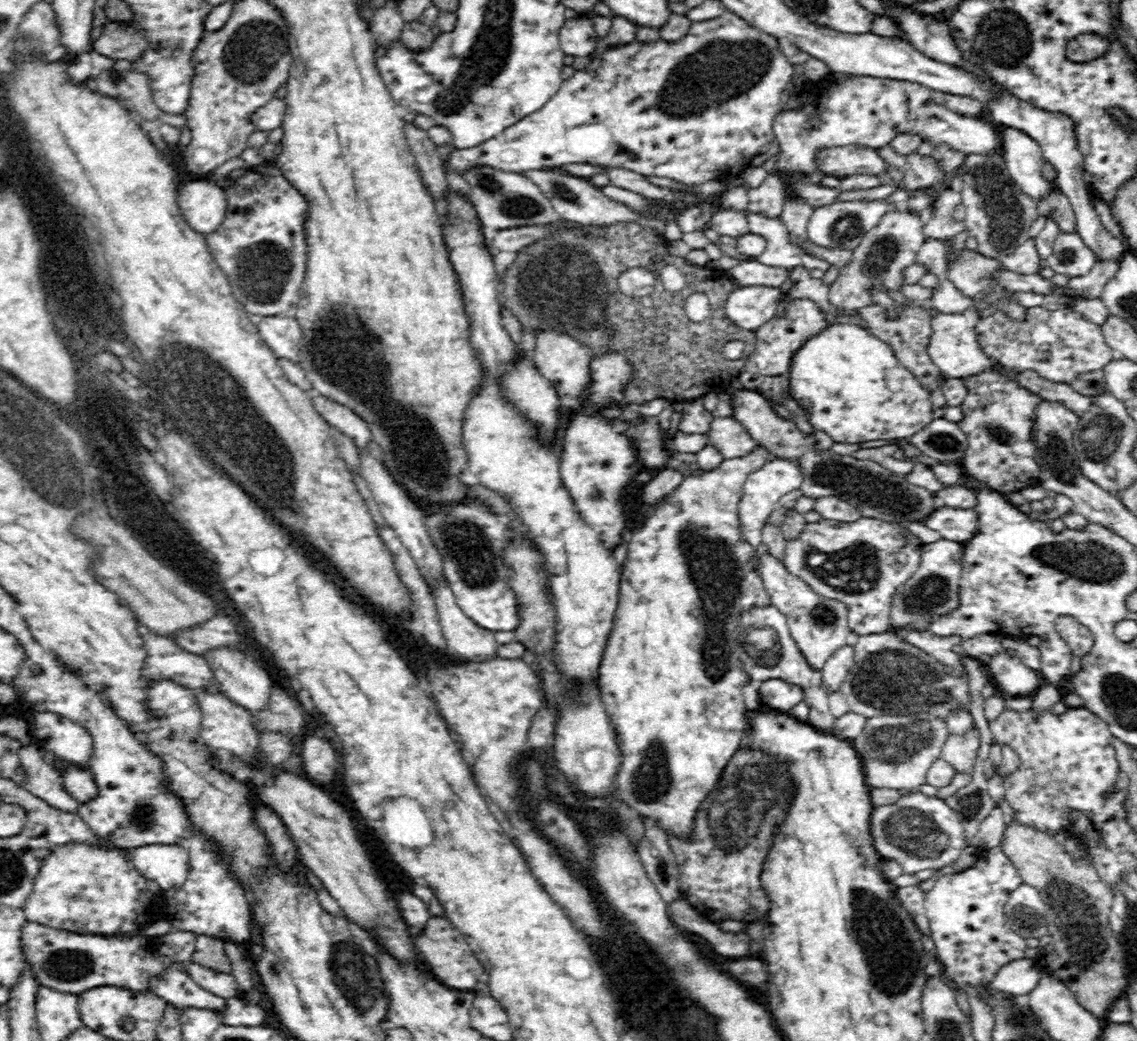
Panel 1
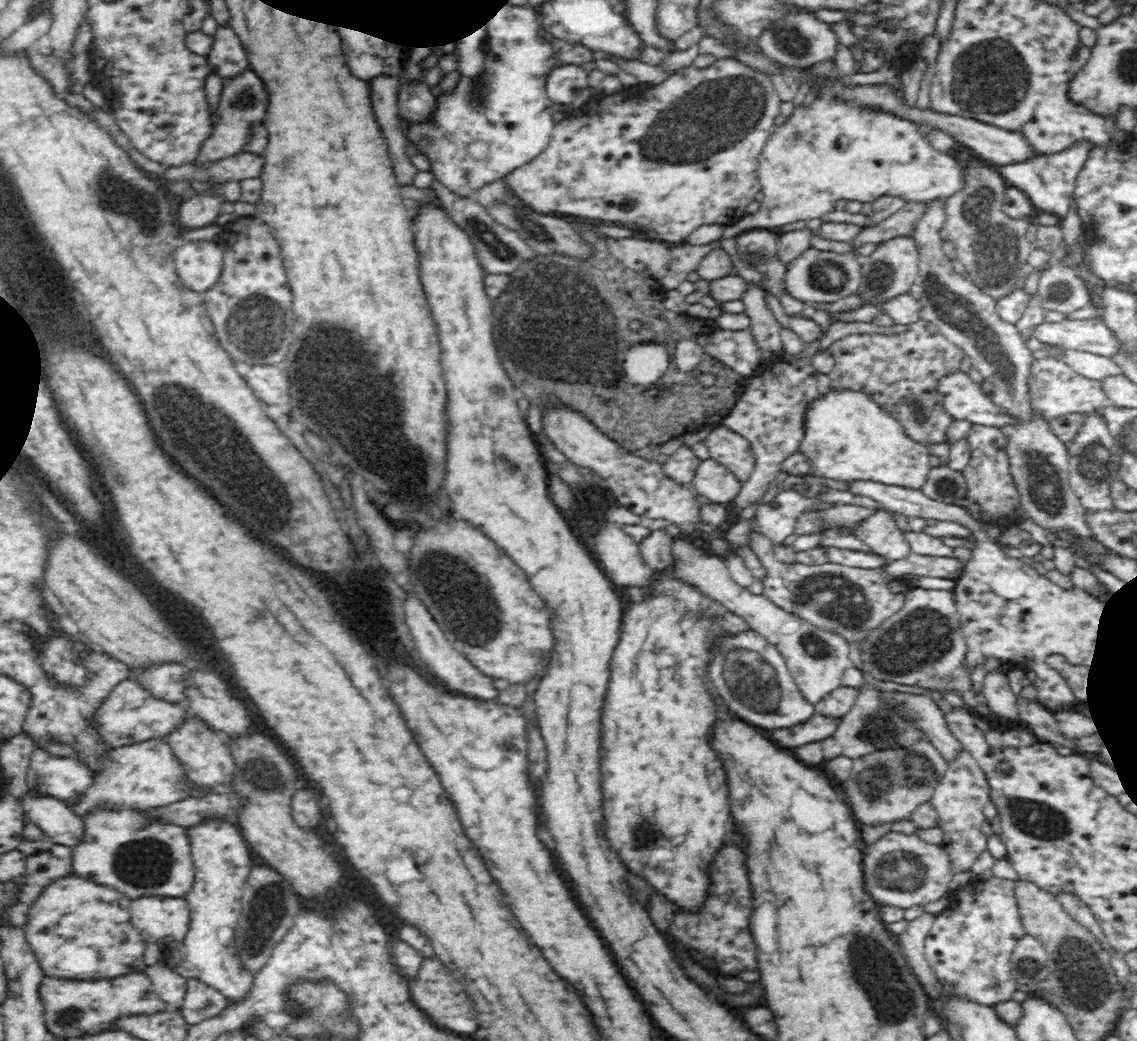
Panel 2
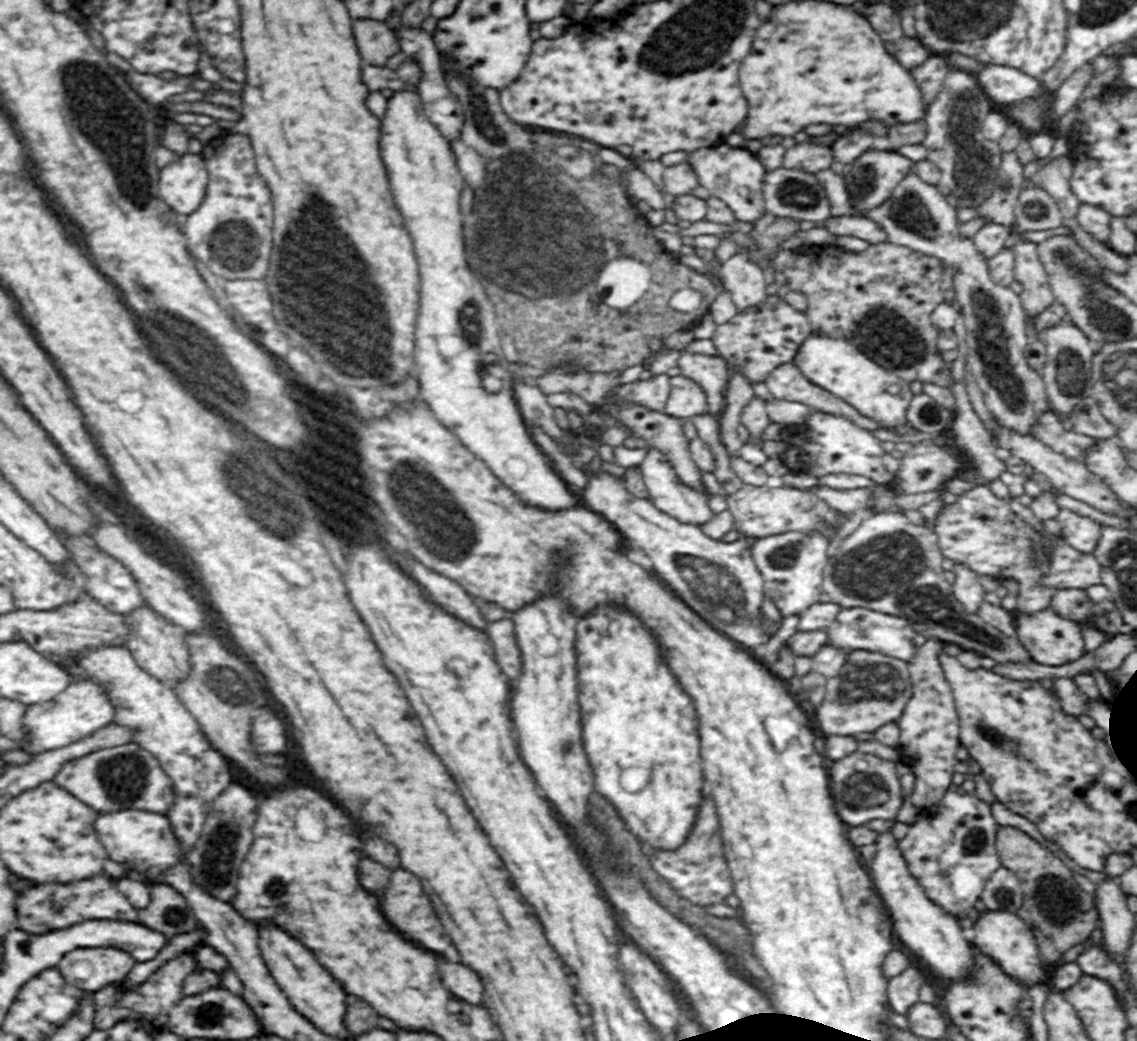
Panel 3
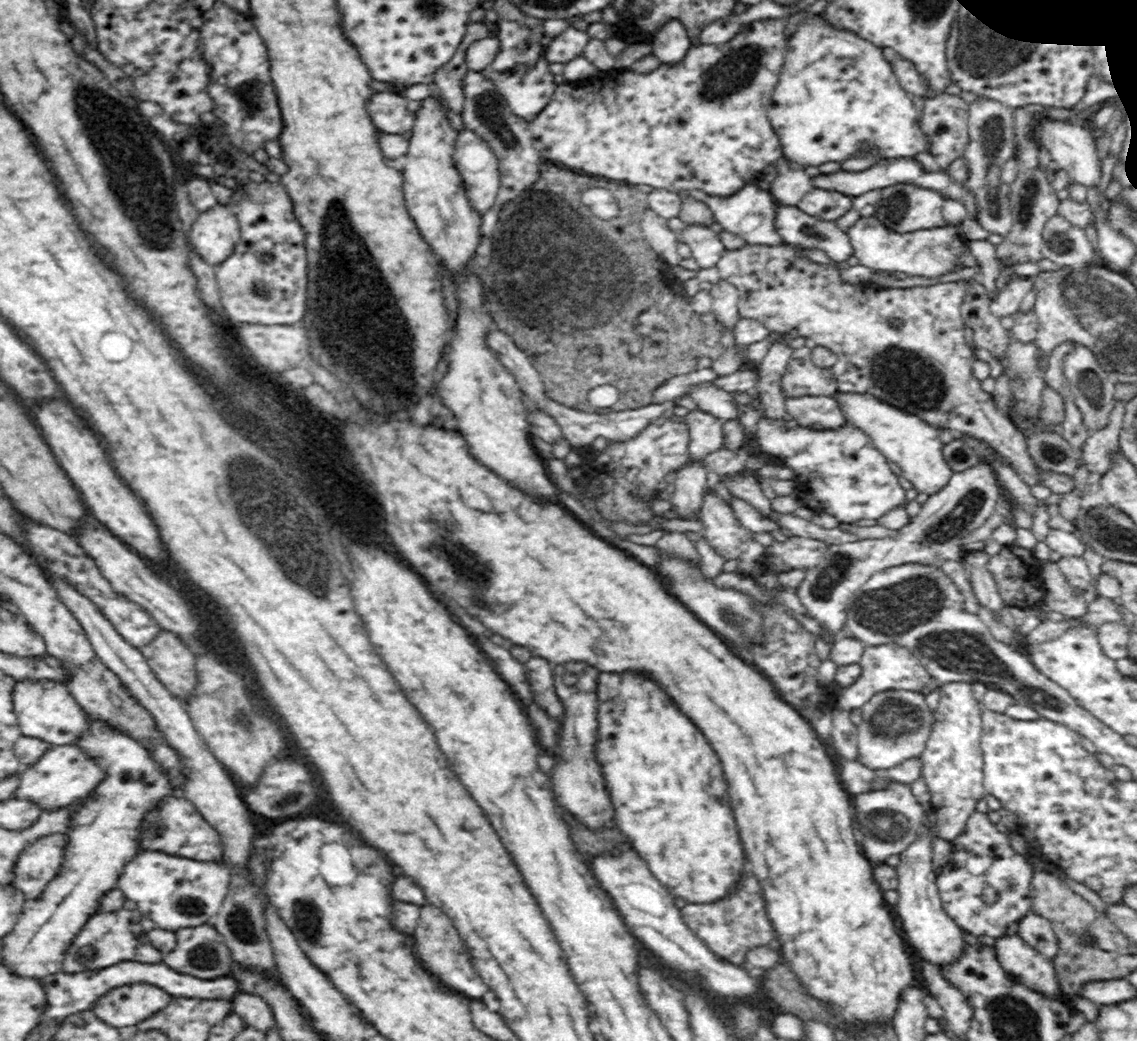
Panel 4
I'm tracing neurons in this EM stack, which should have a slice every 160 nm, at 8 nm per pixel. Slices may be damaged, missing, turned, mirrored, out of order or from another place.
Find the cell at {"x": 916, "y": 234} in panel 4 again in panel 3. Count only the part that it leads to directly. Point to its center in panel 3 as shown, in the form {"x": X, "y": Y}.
{"x": 917, "y": 217}

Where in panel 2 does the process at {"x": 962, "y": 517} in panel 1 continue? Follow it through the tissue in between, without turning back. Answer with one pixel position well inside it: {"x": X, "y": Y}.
{"x": 914, "y": 565}

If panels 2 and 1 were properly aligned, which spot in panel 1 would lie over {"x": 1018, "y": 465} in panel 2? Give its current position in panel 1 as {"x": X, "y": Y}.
{"x": 1024, "y": 425}

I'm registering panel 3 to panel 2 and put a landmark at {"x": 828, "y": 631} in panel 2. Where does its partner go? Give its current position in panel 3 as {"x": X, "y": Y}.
{"x": 804, "y": 550}

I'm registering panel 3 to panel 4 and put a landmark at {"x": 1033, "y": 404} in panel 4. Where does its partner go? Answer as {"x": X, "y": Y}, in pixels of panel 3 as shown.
{"x": 1005, "y": 366}

